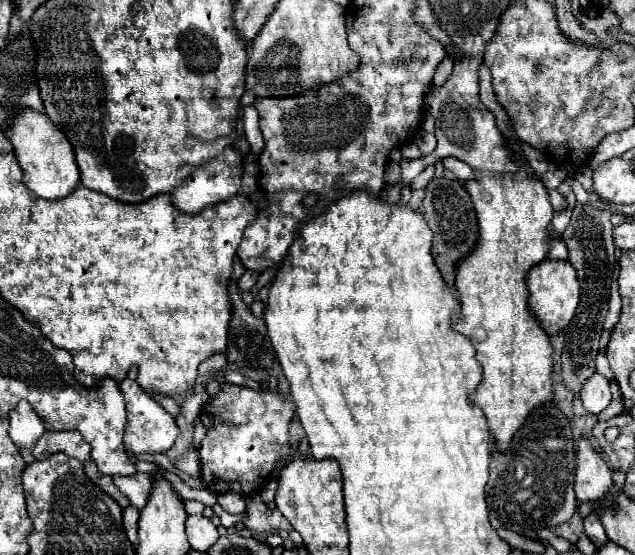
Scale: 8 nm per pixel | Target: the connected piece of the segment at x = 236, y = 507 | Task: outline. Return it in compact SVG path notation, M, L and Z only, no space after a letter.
M235 492L219 494L219 496L217 496L217 502L219 502L223 510L227 510L229 514L243 514L243 510L246 508L245 498Z

